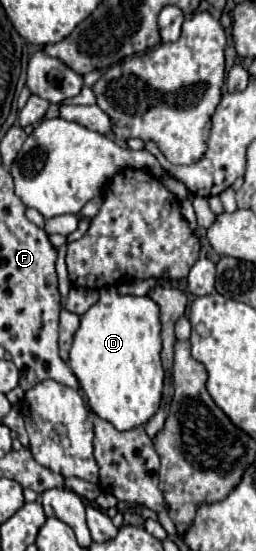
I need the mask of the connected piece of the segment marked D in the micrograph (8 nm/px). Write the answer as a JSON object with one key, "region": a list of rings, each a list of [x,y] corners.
{"region":[[[114,286],[100,292],[100,300],[82,314],[80,328],[74,336],[68,366],[80,380],[86,394],[88,408],[100,418],[112,422],[118,430],[130,430],[134,426],[144,426],[150,416],[158,410],[162,402],[164,388],[164,368],[160,360],[160,308],[150,296],[130,296],[120,294]]]}

